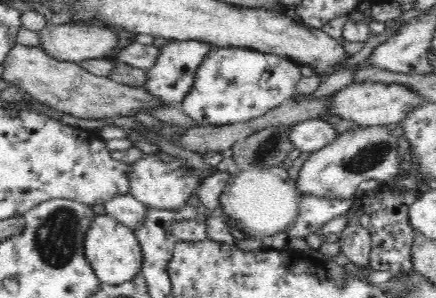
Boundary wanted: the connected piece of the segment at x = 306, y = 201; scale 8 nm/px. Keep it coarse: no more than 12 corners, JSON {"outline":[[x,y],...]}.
{"outline":[[301,195],[290,238],[305,238],[359,198]]}

